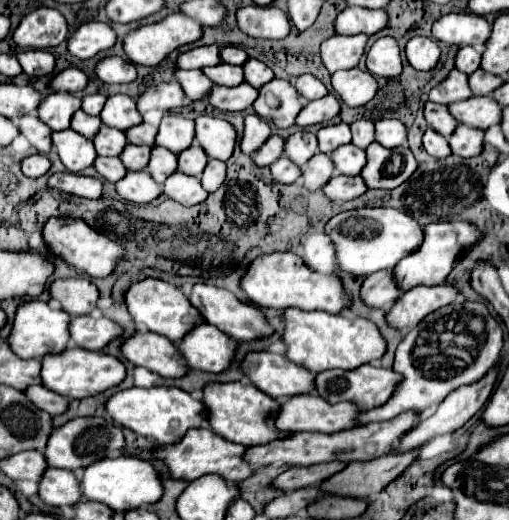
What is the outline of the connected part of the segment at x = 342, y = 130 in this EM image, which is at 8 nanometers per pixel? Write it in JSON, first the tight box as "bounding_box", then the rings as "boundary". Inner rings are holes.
{"bounding_box":[317,123,351,153],"boundary":[[[347,123],[327,125],[327,127],[319,129],[317,139],[319,139],[319,151],[321,153],[333,153],[337,147],[351,143],[351,129]]]}

